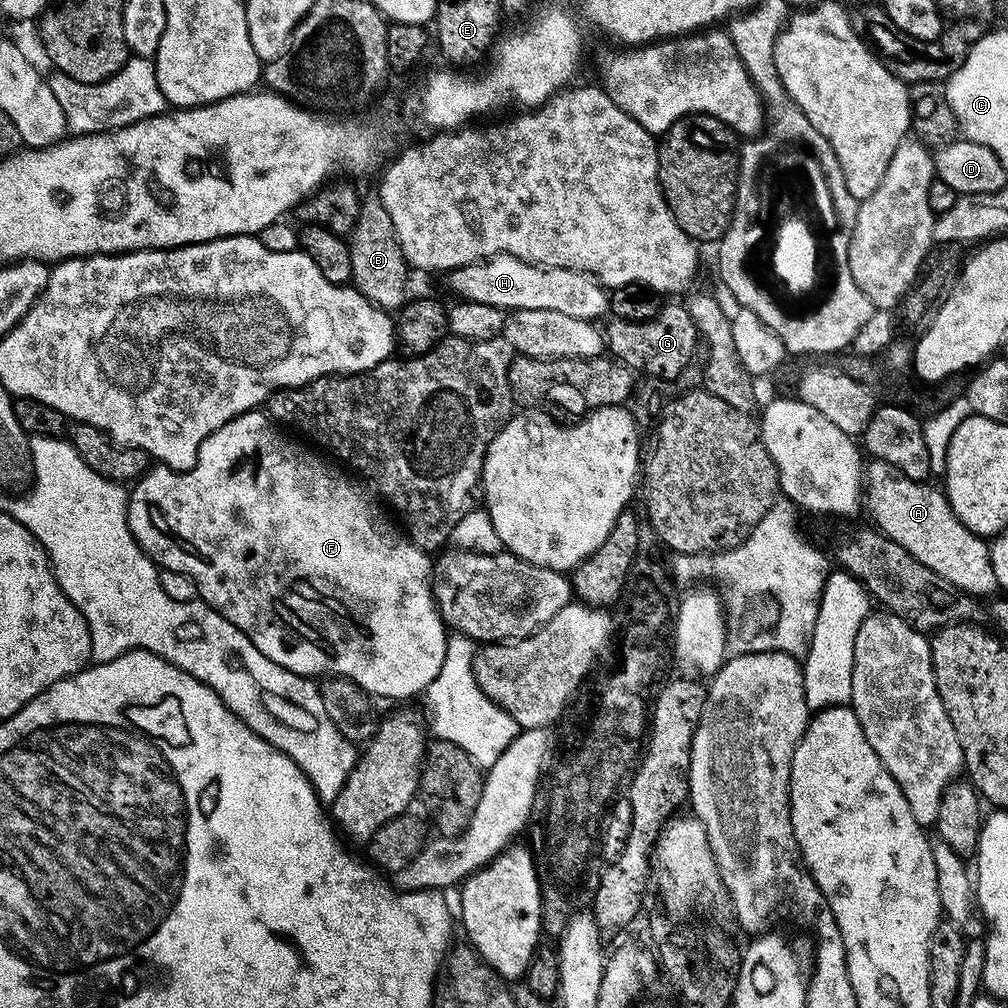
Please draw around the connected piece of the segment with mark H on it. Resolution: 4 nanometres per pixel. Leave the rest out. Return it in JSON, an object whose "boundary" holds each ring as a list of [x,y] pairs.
{"boundary":[[[490,256],[486,260],[477,260],[461,268],[453,268],[450,273],[452,288],[460,300],[486,302],[486,306],[498,306],[505,310],[558,310],[558,314],[570,314],[570,318],[582,318],[599,321],[603,312],[610,308],[610,296],[603,284],[588,272],[579,272],[573,268],[541,268],[538,264],[527,264],[516,256]]]}

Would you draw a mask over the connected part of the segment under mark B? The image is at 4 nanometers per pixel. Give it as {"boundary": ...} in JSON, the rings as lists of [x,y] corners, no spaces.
{"boundary":[[[379,195],[364,196],[358,210],[358,222],[347,237],[352,267],[351,283],[377,308],[392,314],[404,307],[410,293],[404,287],[408,284],[410,265],[404,257],[400,239],[396,233],[393,213],[386,210]]]}

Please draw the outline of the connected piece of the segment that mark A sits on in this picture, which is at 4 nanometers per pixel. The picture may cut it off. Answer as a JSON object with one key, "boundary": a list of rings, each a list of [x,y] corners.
{"boundary":[[[872,460],[869,465],[862,476],[862,504],[866,512],[868,508],[868,516],[873,520],[869,521],[885,536],[898,542],[902,550],[918,558],[922,566],[934,570],[934,574],[938,574],[945,585],[964,594],[976,594],[980,588],[980,576],[986,578],[992,576],[989,541],[985,537],[976,536],[966,526],[962,526],[962,522],[952,513],[952,508],[948,505],[947,496],[939,487],[931,488],[931,483],[908,480],[880,460]]]}

